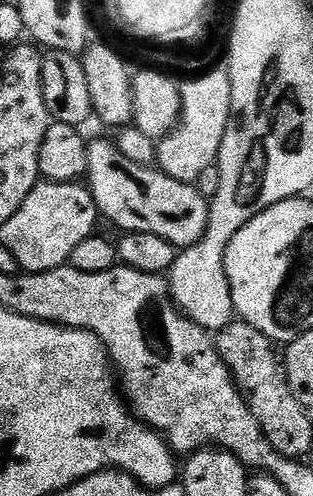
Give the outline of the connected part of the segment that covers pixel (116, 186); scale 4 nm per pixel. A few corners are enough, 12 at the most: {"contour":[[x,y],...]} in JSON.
{"contour":[[87,146],[87,187],[120,233],[182,250],[205,234],[198,187]]}

